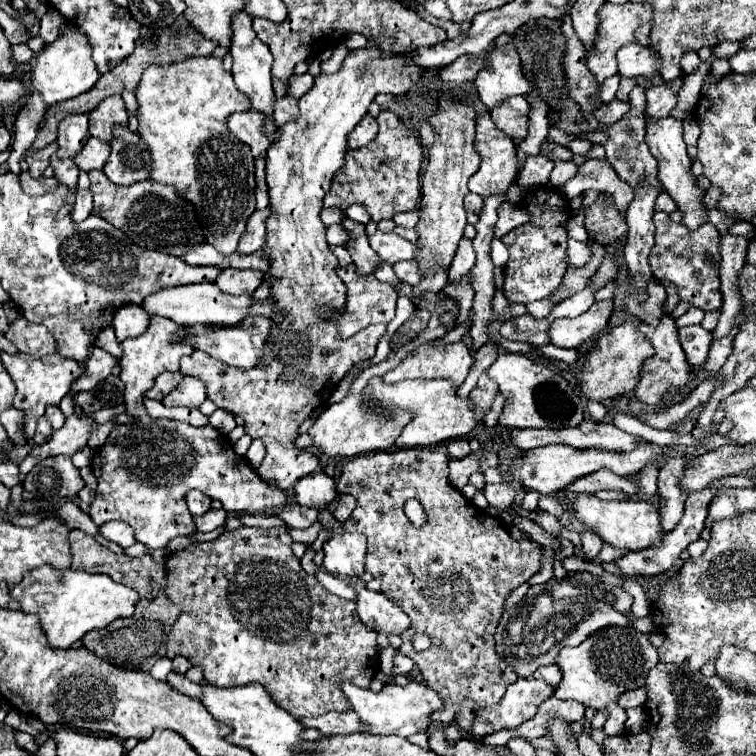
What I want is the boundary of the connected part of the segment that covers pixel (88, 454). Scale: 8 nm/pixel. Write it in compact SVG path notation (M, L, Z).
M83 447L75 457L71 457L73 459L73 463L75 463L75 467L89 467L91 465L91 459L93 459L93 455L95 455L95 451L91 449L91 447Z

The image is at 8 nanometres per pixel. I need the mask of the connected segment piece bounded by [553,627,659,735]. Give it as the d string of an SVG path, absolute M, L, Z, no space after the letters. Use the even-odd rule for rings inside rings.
M605 627L581 645L563 647L559 651L555 665L561 669L563 679L553 695L557 699L575 699L595 711L607 711L607 735L621 735L625 733L627 717L615 699L629 689L643 687L649 669L655 667L657 661L657 649L649 643L647 635L633 627Z

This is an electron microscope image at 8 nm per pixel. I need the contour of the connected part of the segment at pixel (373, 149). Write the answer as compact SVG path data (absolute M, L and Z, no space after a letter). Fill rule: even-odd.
M383 109L377 117L377 137L361 149L347 151L345 167L333 177L331 187L325 195L325 207L345 209L351 203L367 207L373 221L393 219L395 213L413 211L419 205L419 165L423 149L415 133L411 133L397 115Z

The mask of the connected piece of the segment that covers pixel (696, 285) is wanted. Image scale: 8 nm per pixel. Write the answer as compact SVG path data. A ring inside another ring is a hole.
M663 211L653 215L655 225L655 245L649 255L651 273L655 279L669 281L677 287L679 301L687 301L691 307L713 311L721 307L721 291L719 291L719 240L720 234L711 223L703 223L699 229L691 231L683 223L671 221L671 217Z

